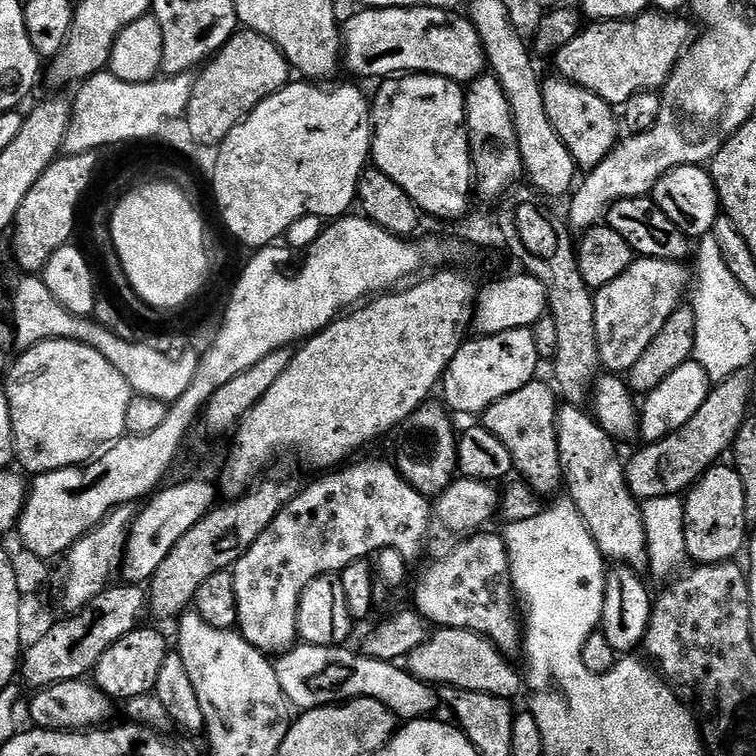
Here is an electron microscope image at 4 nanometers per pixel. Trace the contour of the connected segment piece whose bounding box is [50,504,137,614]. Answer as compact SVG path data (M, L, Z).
M132 504L115 508L102 523L97 524L91 532L87 532L77 544L64 553L55 565L54 579L50 584L52 600L56 603L57 610L64 612L60 614L82 611L91 600L98 598L98 594L102 594L104 589L113 583L112 575L115 572L117 575L121 567L124 547L128 544L128 534L132 530L132 521L136 519L136 513L137 509Z

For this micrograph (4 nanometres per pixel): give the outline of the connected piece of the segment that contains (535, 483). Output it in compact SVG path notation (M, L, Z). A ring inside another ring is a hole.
M537 378L532 383L522 386L522 390L514 390L514 394L506 394L506 398L498 398L482 413L482 427L494 434L506 450L510 450L513 469L521 472L523 479L531 484L535 492L547 494L562 484L560 475L560 455L556 438L556 396Z

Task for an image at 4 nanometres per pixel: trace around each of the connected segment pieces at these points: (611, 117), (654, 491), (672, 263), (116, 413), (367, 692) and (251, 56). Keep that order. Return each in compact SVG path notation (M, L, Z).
M555 78L545 79L542 87L546 114L550 114L550 122L554 122L554 130L558 130L558 138L566 142L566 150L575 158L581 169L591 170L612 153L618 143L618 116L614 113L613 105L608 104L598 94L586 90L582 86L572 84L569 80Z
M747 371L719 381L709 391L706 402L702 402L702 410L686 422L674 434L661 440L645 443L624 464L624 478L630 494L637 501L663 496L680 496L717 463L720 455L727 453L735 442L739 428L750 415L748 398L752 394L752 380Z
M633 259L632 264L614 282L595 289L594 326L598 338L600 363L609 373L627 374L634 362L642 358L646 346L654 342L654 334L666 326L666 318L685 299L690 272L675 260Z
M44 340L41 344L36 344L32 348L23 349L19 355L20 357L17 360L15 357L14 363L6 373L8 381L2 384L2 390L10 404L10 422L13 423L14 446L16 447L15 463L21 464L25 468L25 470L23 469L25 473L39 474L83 466L89 460L95 460L105 446L115 444L121 436L125 435L126 406L130 406L134 393L132 387L126 382L126 378L122 378L122 374L118 374L118 370L114 370L114 366L110 366L110 362L106 358L102 358L102 354L98 354L98 350L94 350L89 344L83 344L81 340Z
M303 642L287 649L275 661L275 666L280 690L289 705L296 710L307 710L327 704L343 704L346 700L365 696L382 702L382 706L389 708L400 722L428 718L435 713L432 711L438 705L437 693L423 680L399 663L375 660L363 654L355 656L350 649L348 646L331 648Z
M247 30L234 33L203 65L202 71L201 76L195 77L186 113L191 133L199 145L219 146L234 126L243 122L261 102L290 80L288 59L280 53L278 46L262 34Z

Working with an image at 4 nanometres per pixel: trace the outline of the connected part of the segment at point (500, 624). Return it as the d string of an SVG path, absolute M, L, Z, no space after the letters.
M472 534L449 556L444 556L421 580L416 588L415 611L428 619L436 628L465 628L486 636L497 648L509 650L521 643L518 624L512 621L512 608L508 604L496 604L500 591L509 579L508 552L499 535Z

